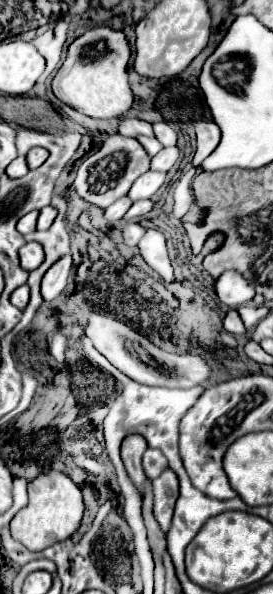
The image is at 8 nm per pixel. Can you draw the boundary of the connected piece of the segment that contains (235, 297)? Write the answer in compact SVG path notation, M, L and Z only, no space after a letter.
M225 272L215 282L215 290L219 300L229 308L237 308L253 298L253 286L239 272Z

